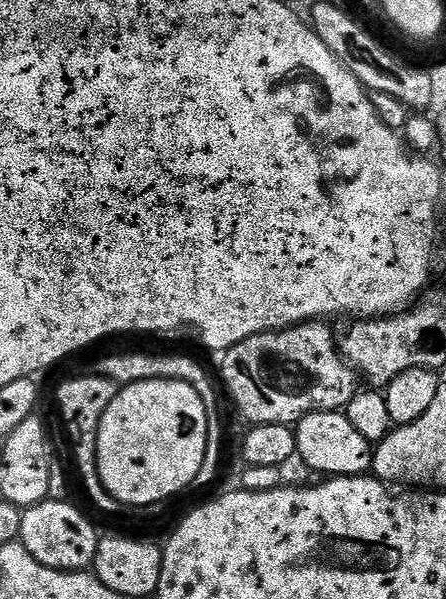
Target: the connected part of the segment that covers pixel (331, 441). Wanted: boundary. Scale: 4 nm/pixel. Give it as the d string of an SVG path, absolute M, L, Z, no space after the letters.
M344 411L312 412L295 426L297 433L297 456L313 472L322 472L325 478L335 476L363 476L373 467L374 445L369 443L351 422Z

